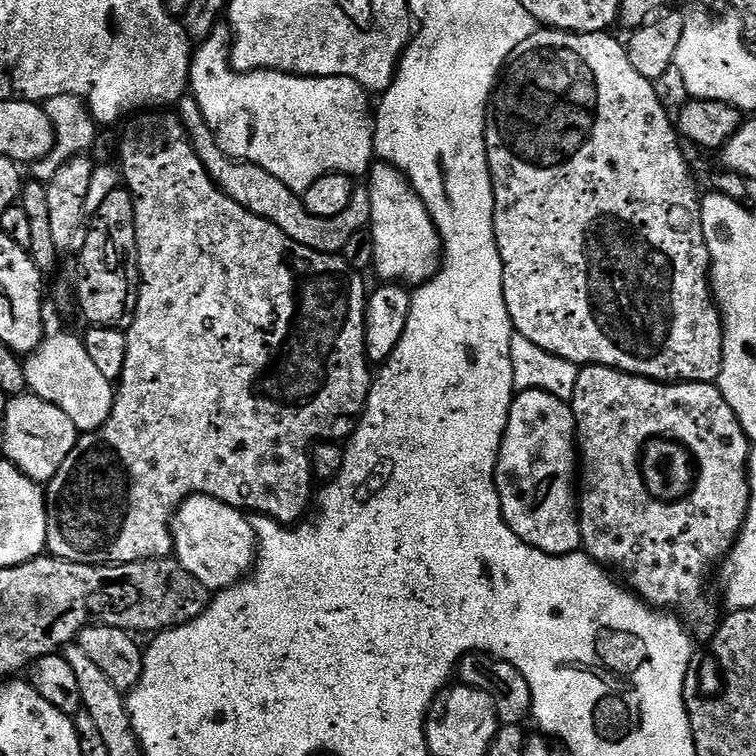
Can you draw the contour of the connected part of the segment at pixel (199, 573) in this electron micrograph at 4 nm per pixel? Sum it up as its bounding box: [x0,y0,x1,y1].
[172,496,256,590]

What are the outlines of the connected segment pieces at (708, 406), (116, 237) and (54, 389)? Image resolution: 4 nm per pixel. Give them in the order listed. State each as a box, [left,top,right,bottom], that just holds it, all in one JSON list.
[[570,364,750,642],[74,186,141,330],[23,335,114,433]]

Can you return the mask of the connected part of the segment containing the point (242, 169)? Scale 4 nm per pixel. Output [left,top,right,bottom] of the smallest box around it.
[178,98,372,253]

